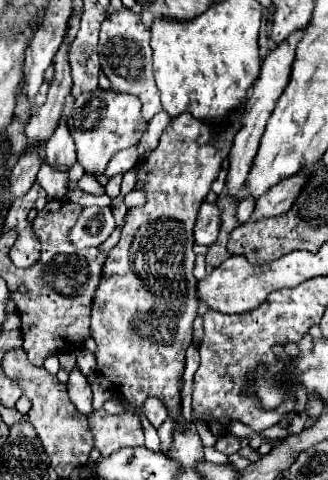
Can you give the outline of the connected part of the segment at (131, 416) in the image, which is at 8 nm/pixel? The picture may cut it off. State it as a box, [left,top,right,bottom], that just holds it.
[89,411,143,457]

